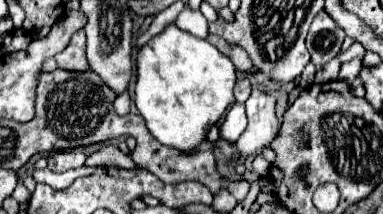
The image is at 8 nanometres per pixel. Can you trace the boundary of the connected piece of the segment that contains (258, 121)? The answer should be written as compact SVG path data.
M252 89L246 101L246 115L248 127L236 141L236 149L240 151L240 159L260 153L264 147L270 147L272 141L278 137L280 121L274 109L274 97L266 91Z

